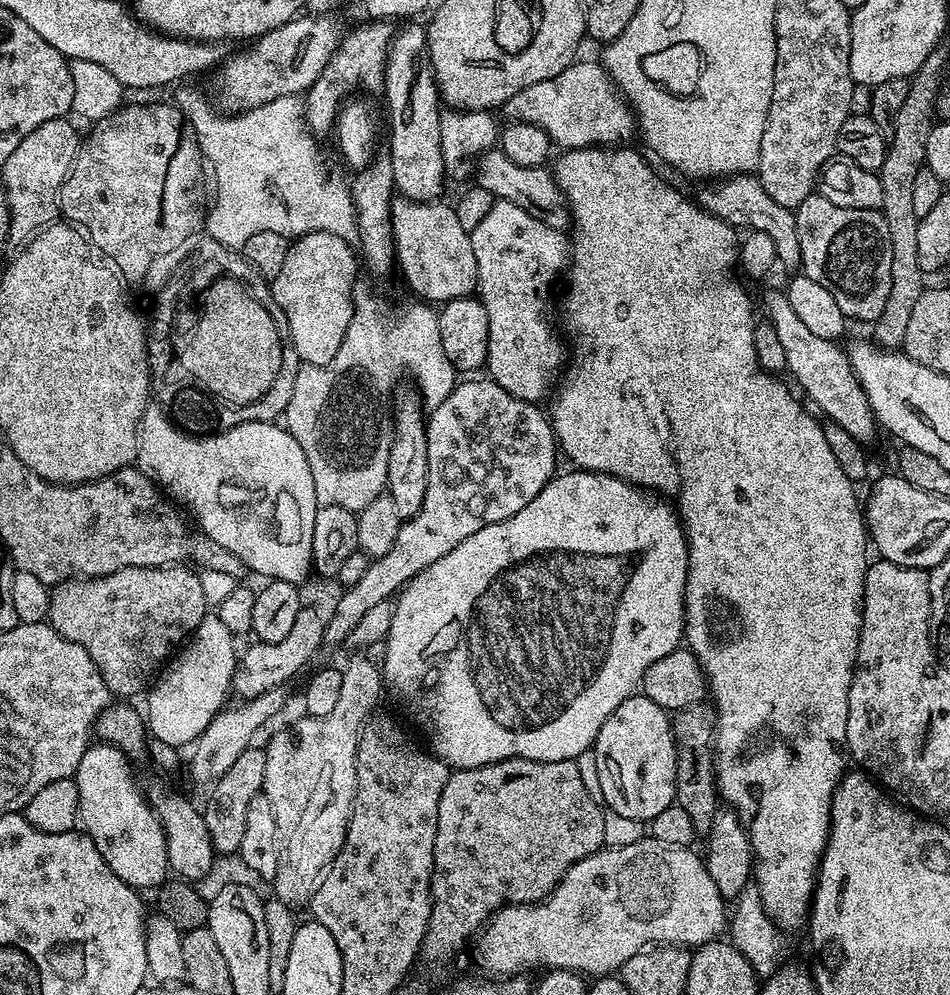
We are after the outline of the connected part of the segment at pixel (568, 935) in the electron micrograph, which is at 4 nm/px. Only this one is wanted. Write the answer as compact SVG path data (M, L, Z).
M645 838L630 846L621 848L605 847L603 850L582 858L577 864L572 864L570 870L558 882L558 886L539 904L510 904L494 913L492 919L484 925L482 931L475 937L476 960L480 963L481 973L492 978L511 978L528 974L531 968L544 970L559 970L562 972L578 972L588 978L603 978L609 974L619 973L620 967L634 954L645 951L649 946L683 946L689 950L701 944L710 944L717 939L720 931L726 928L726 897L718 894L718 886L714 886L714 878L706 870L703 859L692 853L691 847L667 848L662 842Z

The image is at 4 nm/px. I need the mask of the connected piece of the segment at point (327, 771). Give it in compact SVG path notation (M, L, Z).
M367 654L352 656L348 660L348 665L343 665L342 695L339 696L332 713L325 716L301 715L301 720L296 720L289 728L284 728L281 732L274 733L272 741L266 744L264 748L264 753L266 754L266 774L264 775L264 787L262 790L266 794L266 798L270 798L270 806L274 806L274 826L276 827L276 837L278 838L278 874L272 881L272 887L274 887L273 895L275 899L293 908L299 908L302 905L305 907L311 903L320 881L324 878L325 872L331 868L334 858L342 850L342 842L346 838L346 830L350 822L350 814L354 806L354 794L356 793L356 751L358 750L358 742L360 741L360 731L363 730L365 724L369 723L370 717L373 715L371 712L375 710L376 703L380 700L380 692L382 696L382 672L378 664L372 661Z

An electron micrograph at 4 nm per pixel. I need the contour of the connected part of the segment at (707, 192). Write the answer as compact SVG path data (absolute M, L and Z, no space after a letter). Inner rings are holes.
M741 174L739 176L726 176L717 179L715 182L708 182L703 185L704 188L700 193L694 196L694 199L700 207L705 208L710 214L714 214L718 218L725 220L727 224L733 226L741 226L740 224L752 224L748 226L758 226L759 231L770 234L770 238L774 238L776 243L776 258L781 265L785 264L788 268L799 269L800 262L800 239L798 238L798 230L796 229L796 214L791 208L783 208L778 206L778 202L774 202L774 198L770 198L770 194L766 194L766 190L762 186L759 175Z

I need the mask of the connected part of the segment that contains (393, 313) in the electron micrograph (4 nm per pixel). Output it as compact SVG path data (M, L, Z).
M357 291L352 305L350 330L346 330L342 350L334 354L334 362L324 368L314 368L305 363L300 365L298 378L294 378L294 394L290 394L286 427L298 446L302 446L306 462L310 462L317 505L342 506L359 514L385 491L392 445L390 401L397 387L396 379L403 372L409 372L416 379L418 395L428 410L442 406L442 402L446 402L448 395L456 389L458 373L450 358L446 358L446 350L442 350L437 309L424 302L415 303L405 308L391 308L378 293Z

